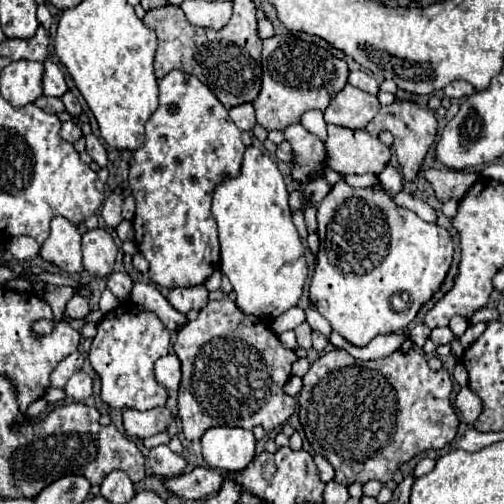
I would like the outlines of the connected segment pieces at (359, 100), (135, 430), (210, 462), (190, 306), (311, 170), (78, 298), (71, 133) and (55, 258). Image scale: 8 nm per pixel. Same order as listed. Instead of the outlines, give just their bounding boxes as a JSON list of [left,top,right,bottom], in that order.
[[325,84,381,128],[123,406,173,440],[203,428,255,472],[166,284,209,314],[283,124,325,182],[65,294,89,318],[61,122,83,142],[41,216,83,272]]

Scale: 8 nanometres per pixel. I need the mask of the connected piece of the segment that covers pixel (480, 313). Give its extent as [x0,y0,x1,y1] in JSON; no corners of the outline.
[469,308,499,326]

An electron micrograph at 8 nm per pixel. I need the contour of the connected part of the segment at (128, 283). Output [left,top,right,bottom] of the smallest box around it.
[107,272,133,302]

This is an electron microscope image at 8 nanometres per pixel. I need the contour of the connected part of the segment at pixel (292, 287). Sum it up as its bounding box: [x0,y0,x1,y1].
[211,146,309,318]

